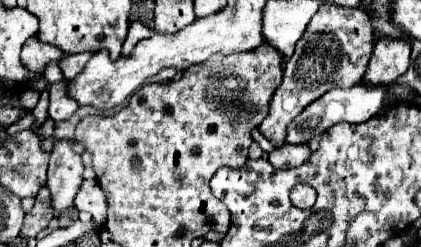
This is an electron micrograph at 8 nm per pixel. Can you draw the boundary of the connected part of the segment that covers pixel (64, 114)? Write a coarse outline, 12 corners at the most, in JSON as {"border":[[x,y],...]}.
{"border":[[64,80],[50,88],[50,118],[68,120],[78,102],[66,96]]}

